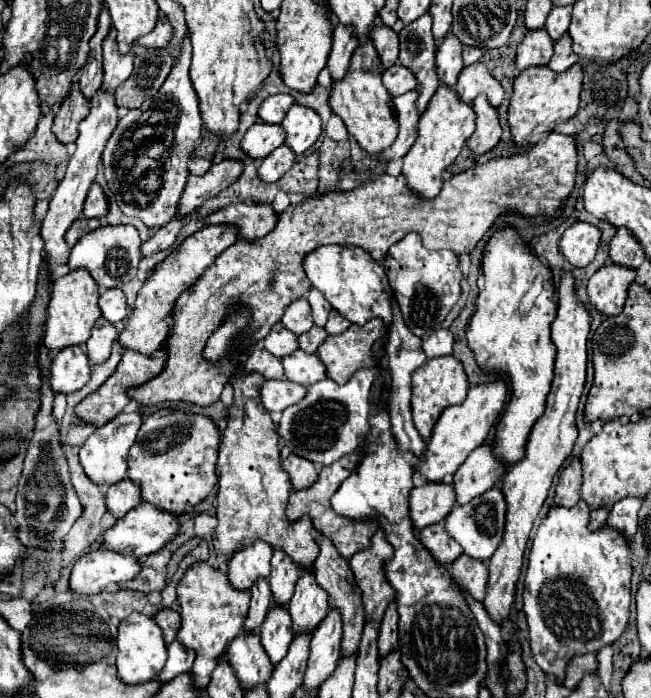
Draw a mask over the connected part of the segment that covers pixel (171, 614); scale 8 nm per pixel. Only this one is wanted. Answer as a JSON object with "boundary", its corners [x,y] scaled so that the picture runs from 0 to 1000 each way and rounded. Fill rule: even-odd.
{"boundary":[[[250,871],[241,877],[238,883],[238,891],[241,897],[250,903],[250,917],[253,923],[263,923],[272,911],[272,903],[278,897],[278,883],[272,874],[263,874],[263,871]]]}

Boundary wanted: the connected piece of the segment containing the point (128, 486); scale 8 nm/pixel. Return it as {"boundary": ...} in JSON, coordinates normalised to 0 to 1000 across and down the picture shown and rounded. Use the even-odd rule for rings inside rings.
{"boundary":[[[189,685],[180,693],[171,693],[164,702],[164,728],[177,742],[189,742],[201,728],[217,722],[214,693]]]}

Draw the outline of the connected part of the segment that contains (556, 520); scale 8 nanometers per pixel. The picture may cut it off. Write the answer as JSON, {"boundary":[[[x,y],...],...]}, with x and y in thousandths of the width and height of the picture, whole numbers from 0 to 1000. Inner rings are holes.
{"boundary":[[[892,716],[880,728],[846,725],[840,739],[819,771],[813,814],[806,825],[803,845],[803,877],[813,894],[813,923],[822,948],[834,963],[849,966],[856,977],[865,977],[868,954],[883,937],[917,934],[920,928],[942,923],[960,903],[966,888],[969,862],[969,788],[963,771],[939,756],[926,754],[920,759],[905,759],[905,725]]]}

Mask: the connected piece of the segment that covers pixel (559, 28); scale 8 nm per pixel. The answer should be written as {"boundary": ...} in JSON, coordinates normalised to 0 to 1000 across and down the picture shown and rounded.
{"boundary":[[[859,9],[843,17],[840,32],[837,32],[837,43],[849,60],[856,60],[871,46],[874,29],[877,29],[877,9],[865,9],[865,11]]]}

